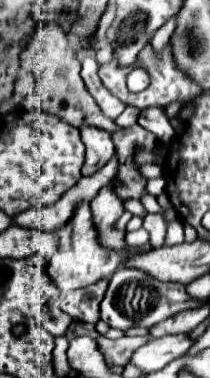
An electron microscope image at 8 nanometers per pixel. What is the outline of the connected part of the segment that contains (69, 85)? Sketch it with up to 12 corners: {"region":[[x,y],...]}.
{"region":[[58,22],[20,54],[42,110],[76,128],[118,128],[88,94],[78,54]]}

